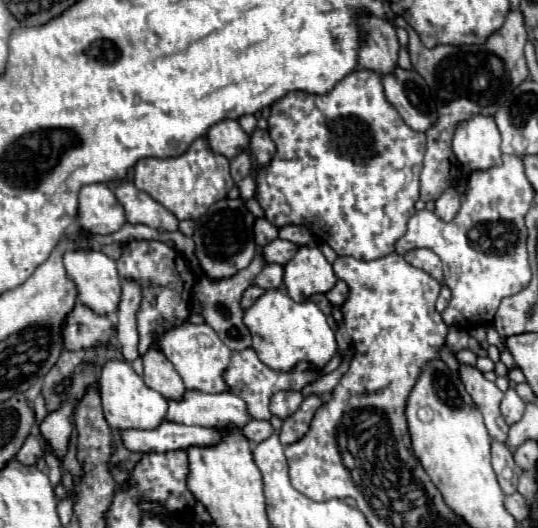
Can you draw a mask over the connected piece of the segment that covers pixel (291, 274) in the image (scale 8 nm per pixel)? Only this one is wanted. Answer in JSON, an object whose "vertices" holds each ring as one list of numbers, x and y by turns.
{"vertices":[[299,246,293,260,283,266,283,284,293,300,325,294,335,286,335,282,333,268,317,246]]}

